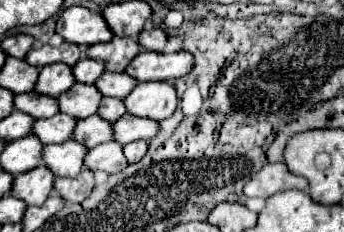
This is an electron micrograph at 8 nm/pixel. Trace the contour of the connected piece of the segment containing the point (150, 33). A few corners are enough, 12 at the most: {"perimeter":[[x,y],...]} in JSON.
{"perimeter":[[145,28],[139,46],[151,52],[163,52],[165,30]]}

